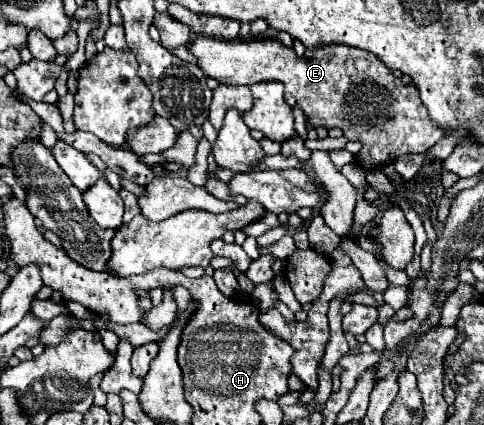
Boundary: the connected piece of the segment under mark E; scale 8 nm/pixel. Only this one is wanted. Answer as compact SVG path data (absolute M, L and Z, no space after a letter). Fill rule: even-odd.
M204 35L192 39L188 43L188 51L198 59L198 67L204 71L206 77L212 77L224 85L254 85L260 81L280 81L284 85L284 101L290 107L300 107L310 125L326 129L340 127L346 139L360 141L364 145L356 157L362 159L362 169L366 171L374 171L382 165L388 165L396 157L406 153L424 153L444 137L444 129L432 125L416 85L396 79L392 71L368 51L360 51L348 45L324 45L316 49L306 49L306 53L298 57L294 49L284 47L278 39L236 37L226 41Z

